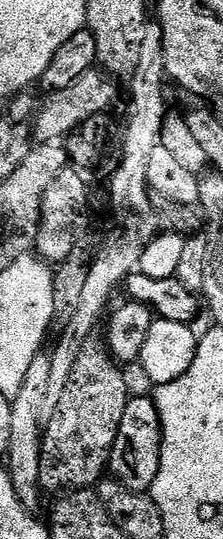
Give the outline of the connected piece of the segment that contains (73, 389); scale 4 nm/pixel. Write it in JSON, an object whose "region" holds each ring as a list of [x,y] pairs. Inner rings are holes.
{"region":[[[93,336],[81,348],[81,356],[77,356],[77,364],[73,364],[69,384],[65,384],[65,392],[61,392],[55,416],[45,422],[41,452],[44,491],[86,490],[104,477],[111,461],[111,449],[121,428],[121,416],[125,416],[125,408],[129,404],[127,382],[119,369],[120,363],[102,337]]]}

